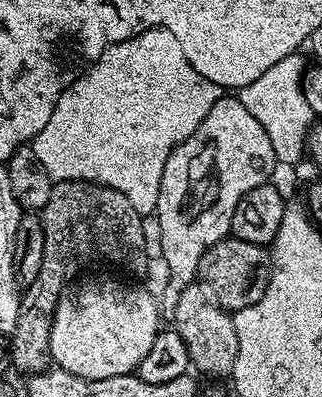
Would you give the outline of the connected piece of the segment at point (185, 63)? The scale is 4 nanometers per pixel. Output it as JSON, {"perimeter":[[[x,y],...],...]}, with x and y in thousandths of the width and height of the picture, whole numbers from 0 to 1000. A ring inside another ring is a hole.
{"perimeter":[[[500,71],[453,73],[447,83],[429,83],[419,93],[404,93],[398,103],[370,103],[360,113],[342,113],[292,164],[248,184],[236,204],[183,242],[177,259],[158,272],[152,310],[140,310],[140,320],[127,320],[127,330],[109,353],[93,358],[90,370],[115,390],[115,401],[127,401],[127,421],[140,421],[140,431],[152,431],[161,458],[292,456],[301,466],[335,466],[351,481],[376,481],[376,491],[388,491],[388,501],[401,501],[401,511],[413,511],[413,521],[429,537],[469,542],[478,539],[488,521],[488,491],[500,481],[500,441],[512,431],[512,411],[525,401],[525,390],[547,368],[612,325],[624,300],[637,300],[637,290],[649,290],[661,259],[674,259],[683,242],[686,234],[674,217],[630,196],[606,176],[599,159],[587,159],[587,149],[575,149],[568,111],[528,78]]]}

